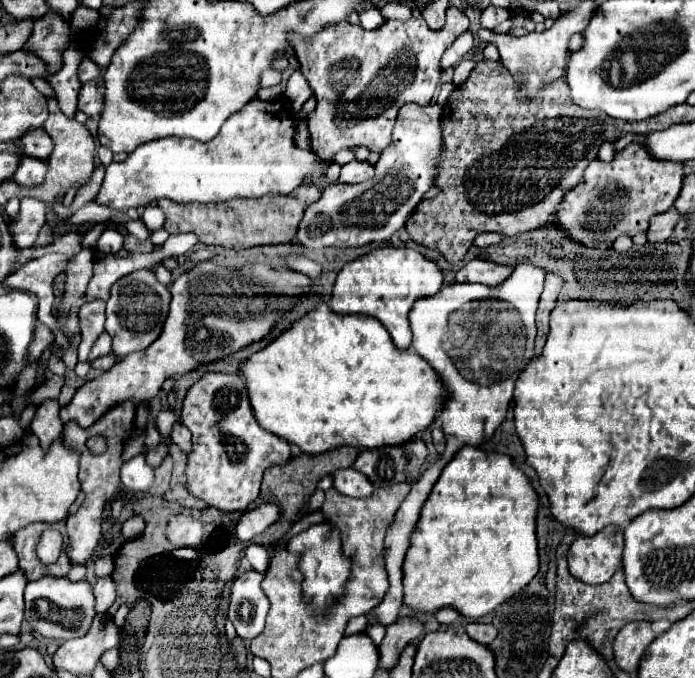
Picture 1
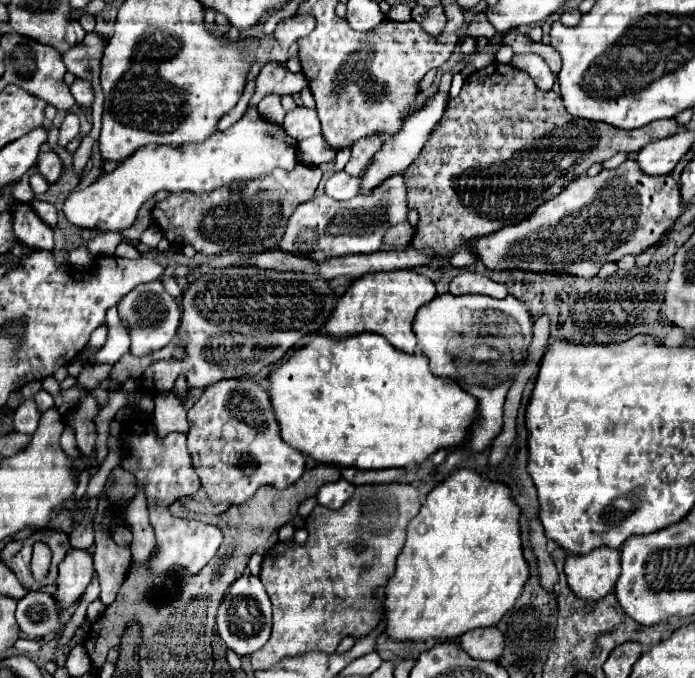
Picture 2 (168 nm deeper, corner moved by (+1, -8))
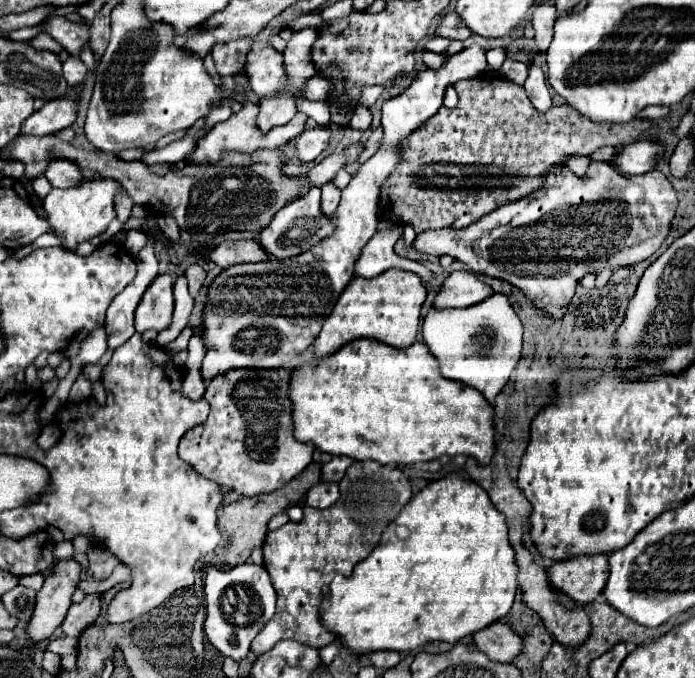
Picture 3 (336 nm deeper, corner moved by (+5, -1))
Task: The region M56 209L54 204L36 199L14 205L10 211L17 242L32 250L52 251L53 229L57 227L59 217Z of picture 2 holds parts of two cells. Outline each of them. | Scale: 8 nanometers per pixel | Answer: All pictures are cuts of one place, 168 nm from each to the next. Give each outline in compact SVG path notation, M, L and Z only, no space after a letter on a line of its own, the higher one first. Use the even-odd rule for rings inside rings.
M33 199L29 205L32 205L33 210L38 214L39 218L42 219L44 224L48 225L51 229L55 229L57 227L59 214L54 204Z
M17 203L10 210L14 222L14 235L19 243L32 250L52 251L53 229L42 222L29 203Z

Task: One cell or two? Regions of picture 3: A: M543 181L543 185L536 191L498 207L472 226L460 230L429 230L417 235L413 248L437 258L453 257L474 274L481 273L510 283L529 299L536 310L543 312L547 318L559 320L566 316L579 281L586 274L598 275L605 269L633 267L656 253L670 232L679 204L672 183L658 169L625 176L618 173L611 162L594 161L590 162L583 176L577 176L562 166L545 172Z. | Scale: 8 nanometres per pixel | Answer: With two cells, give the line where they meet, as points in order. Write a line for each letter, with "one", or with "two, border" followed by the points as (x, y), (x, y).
A: one

